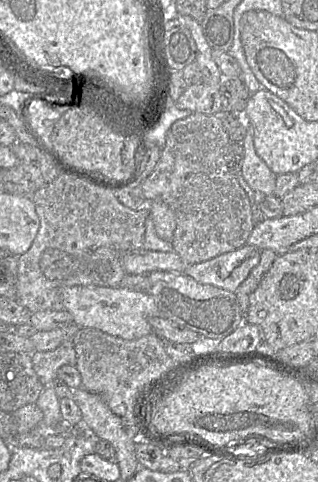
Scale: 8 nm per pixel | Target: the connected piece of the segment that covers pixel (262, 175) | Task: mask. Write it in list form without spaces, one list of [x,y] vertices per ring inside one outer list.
[[[249,126],[242,142],[244,157],[241,173],[245,181],[255,192],[274,195],[276,177],[262,158],[256,153],[253,141],[253,130]]]

